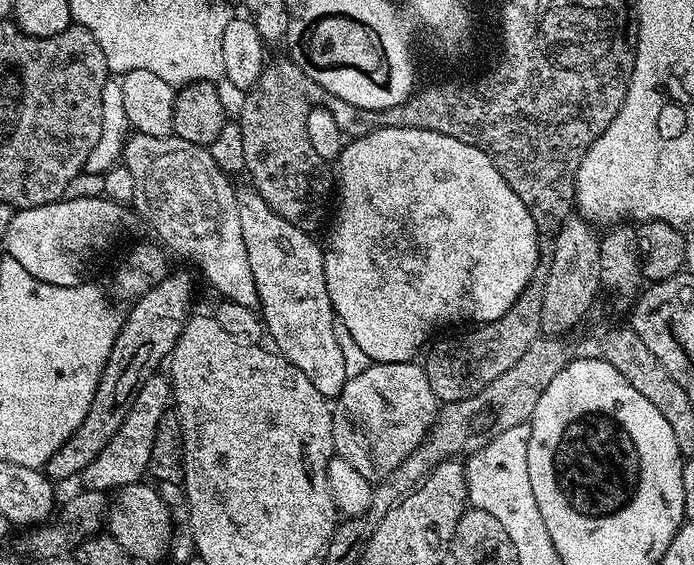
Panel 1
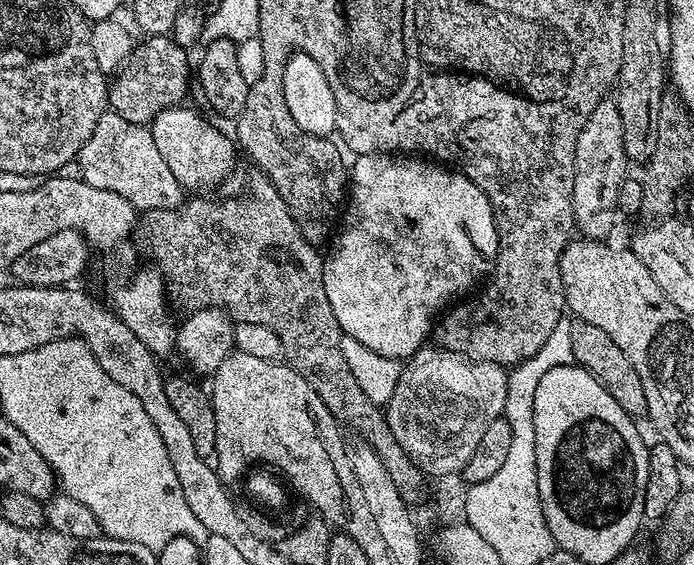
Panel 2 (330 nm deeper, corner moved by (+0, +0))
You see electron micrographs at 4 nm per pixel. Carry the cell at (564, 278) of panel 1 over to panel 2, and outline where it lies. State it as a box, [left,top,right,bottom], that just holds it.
[572,98,630,241]

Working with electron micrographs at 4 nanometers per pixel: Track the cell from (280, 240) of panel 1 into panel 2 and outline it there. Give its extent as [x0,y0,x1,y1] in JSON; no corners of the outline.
[150,107,238,190]

